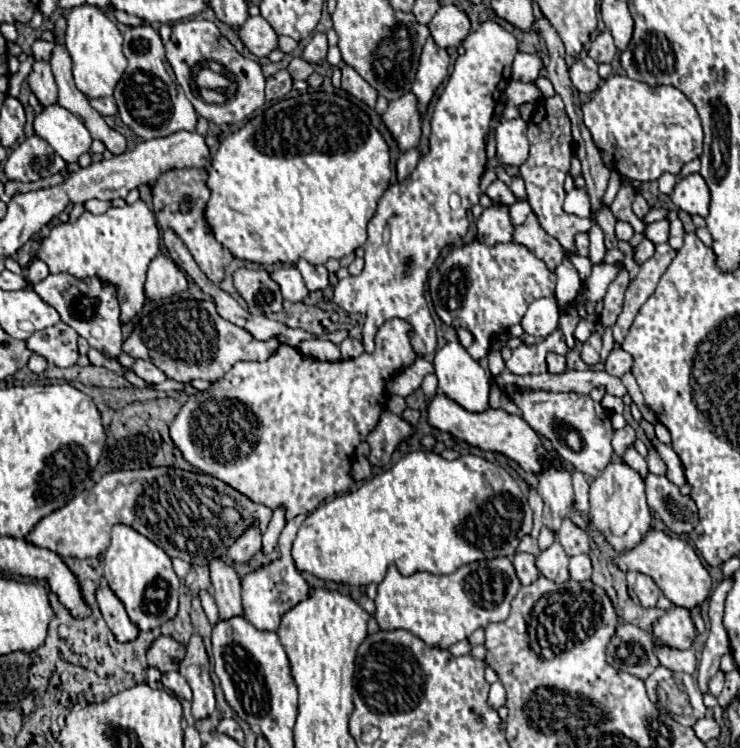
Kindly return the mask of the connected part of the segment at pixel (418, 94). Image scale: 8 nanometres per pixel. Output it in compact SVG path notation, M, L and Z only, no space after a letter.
M431 38L423 46L417 78L413 84L413 94L417 98L419 114L423 116L437 86L449 76L449 54L445 48L439 48Z

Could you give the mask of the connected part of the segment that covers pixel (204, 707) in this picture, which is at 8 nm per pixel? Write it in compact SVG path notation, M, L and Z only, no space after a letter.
M193 634L187 644L187 654L179 668L181 676L187 680L187 684L193 690L191 710L193 718L207 718L215 712L215 694L213 694L213 682L209 676L209 658L205 652L205 644L199 634Z

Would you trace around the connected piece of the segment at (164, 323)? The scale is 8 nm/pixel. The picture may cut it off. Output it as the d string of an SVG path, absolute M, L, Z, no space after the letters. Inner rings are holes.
M163 300L145 314L133 334L123 342L123 352L133 358L149 360L157 368L161 368L169 378L177 382L191 382L195 378L215 382L219 376L231 370L231 366L239 360L255 360L263 362L275 354L279 346L277 338L271 340L255 340L247 330L227 322L219 316L213 302L197 302L197 300ZM217 338L217 352L215 352Z

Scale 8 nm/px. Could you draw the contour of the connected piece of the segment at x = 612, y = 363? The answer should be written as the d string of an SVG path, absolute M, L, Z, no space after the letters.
M611 350L611 354L609 354L609 358L607 358L607 362L605 362L605 370L611 374L611 376L623 376L623 374L627 374L629 370L631 370L631 366L633 366L633 356L631 354L627 354L625 350Z

